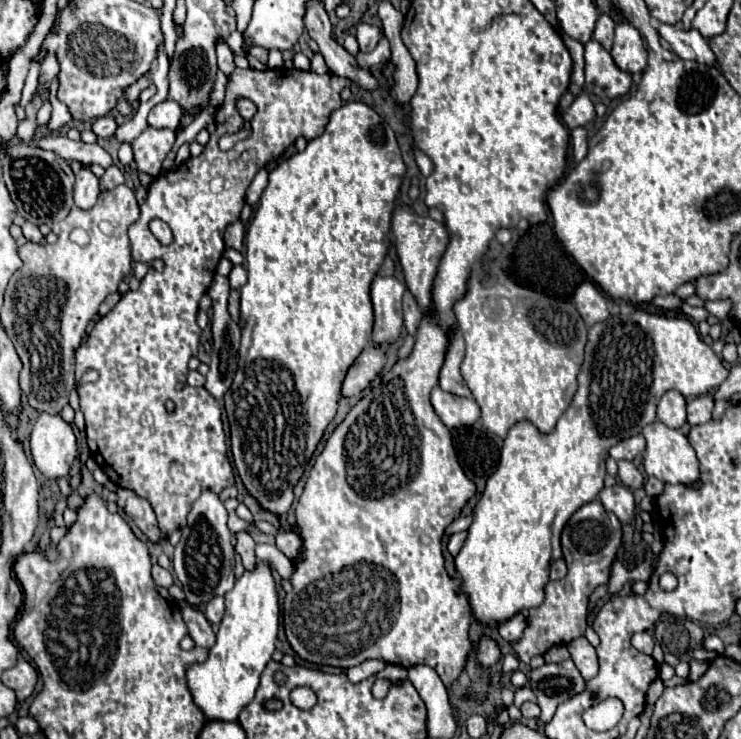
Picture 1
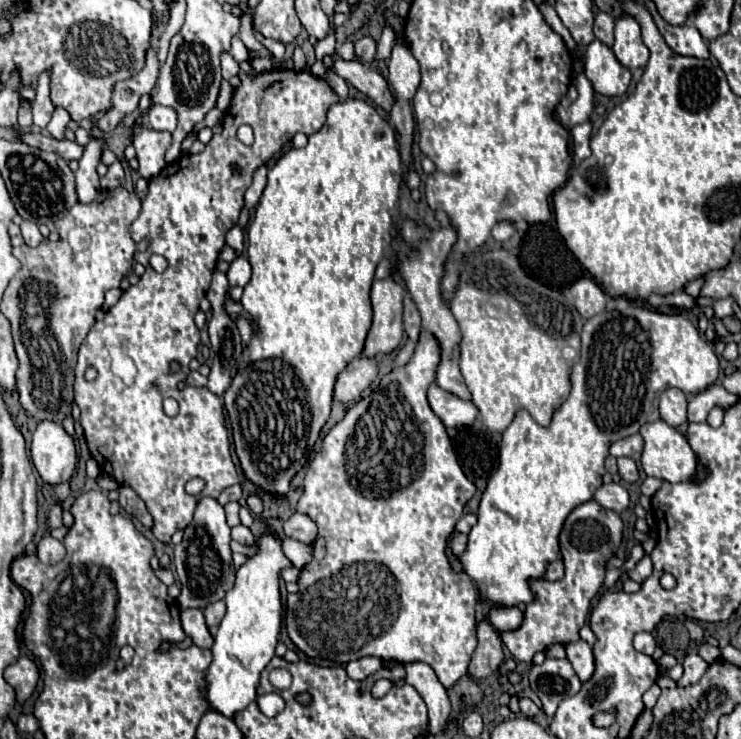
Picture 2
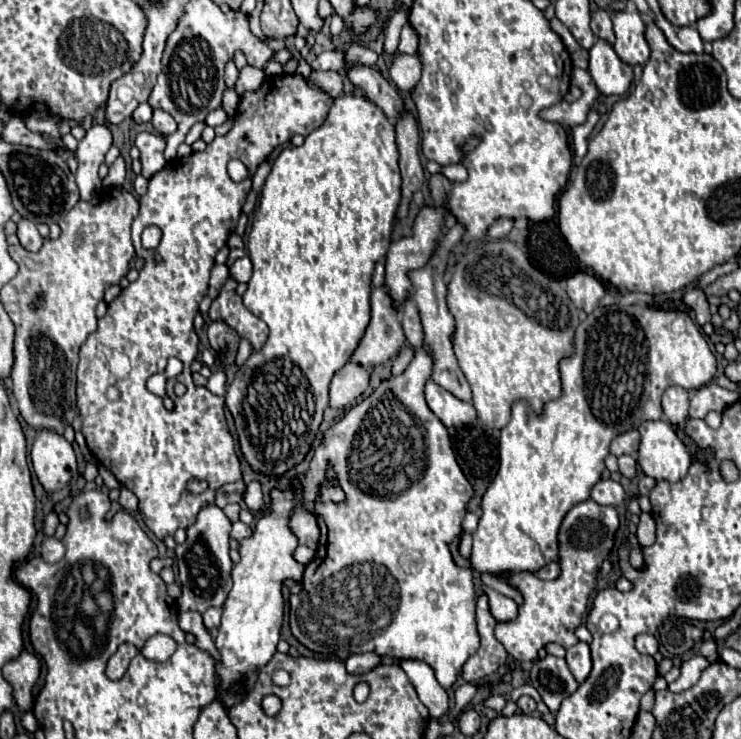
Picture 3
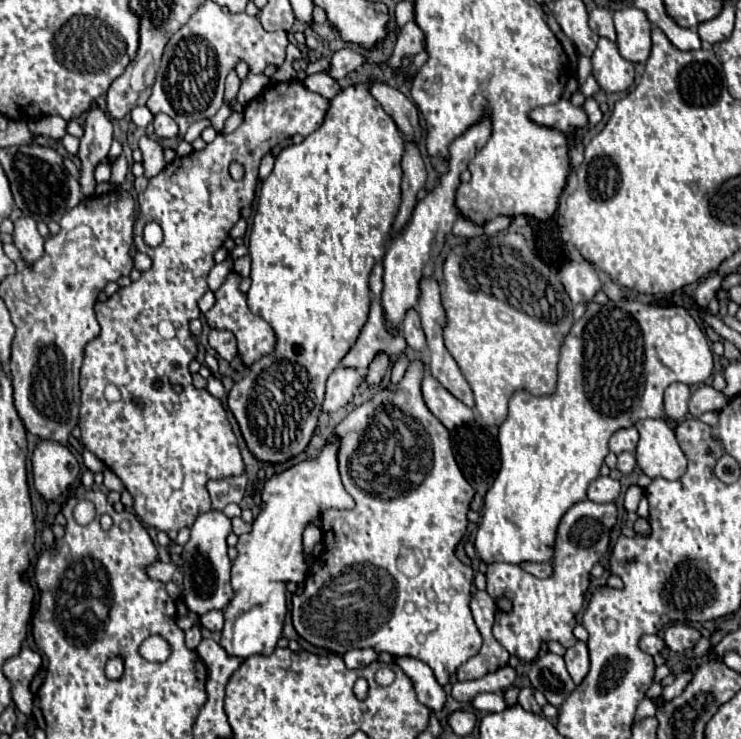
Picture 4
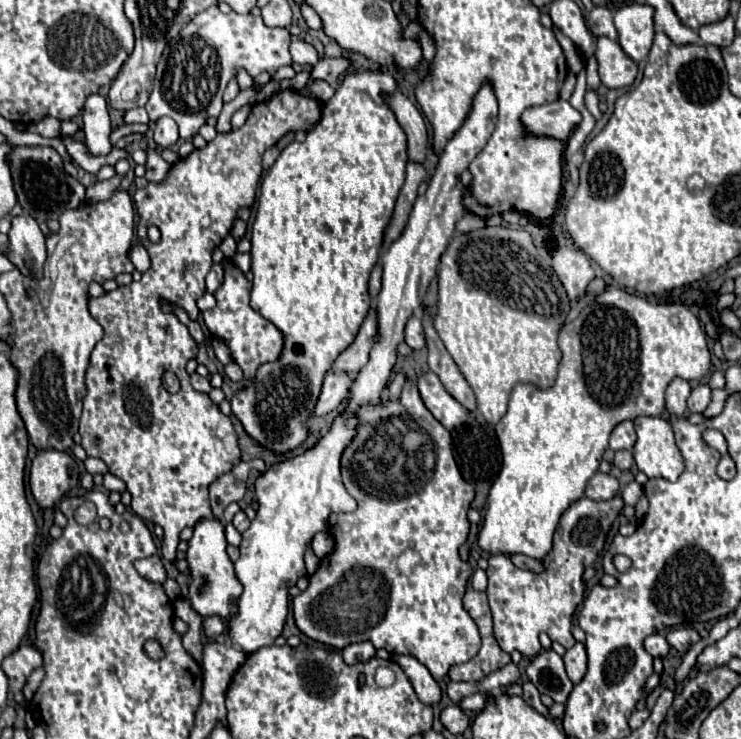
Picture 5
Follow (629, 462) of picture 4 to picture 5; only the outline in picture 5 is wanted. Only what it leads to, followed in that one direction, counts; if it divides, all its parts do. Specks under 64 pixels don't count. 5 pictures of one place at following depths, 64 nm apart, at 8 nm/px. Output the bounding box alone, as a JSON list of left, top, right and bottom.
[614,450,634,470]

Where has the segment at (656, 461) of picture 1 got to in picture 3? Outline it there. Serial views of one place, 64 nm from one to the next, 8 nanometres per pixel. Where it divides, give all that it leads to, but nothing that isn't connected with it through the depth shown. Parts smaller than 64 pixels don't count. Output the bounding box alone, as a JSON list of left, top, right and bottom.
[638,420,690,482]

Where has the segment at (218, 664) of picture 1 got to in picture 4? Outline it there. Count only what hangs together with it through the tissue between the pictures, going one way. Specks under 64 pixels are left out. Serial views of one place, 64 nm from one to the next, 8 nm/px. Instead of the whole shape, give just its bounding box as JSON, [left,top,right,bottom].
[220,436,354,658]

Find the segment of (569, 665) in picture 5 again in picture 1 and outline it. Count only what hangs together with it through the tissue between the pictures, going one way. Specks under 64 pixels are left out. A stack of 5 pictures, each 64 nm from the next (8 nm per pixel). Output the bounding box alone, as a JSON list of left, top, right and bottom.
[568,636,598,680]

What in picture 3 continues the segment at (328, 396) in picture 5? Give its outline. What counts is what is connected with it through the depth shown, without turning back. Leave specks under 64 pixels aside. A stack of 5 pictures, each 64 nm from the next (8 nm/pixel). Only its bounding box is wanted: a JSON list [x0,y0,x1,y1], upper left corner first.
[330,362,370,408]

